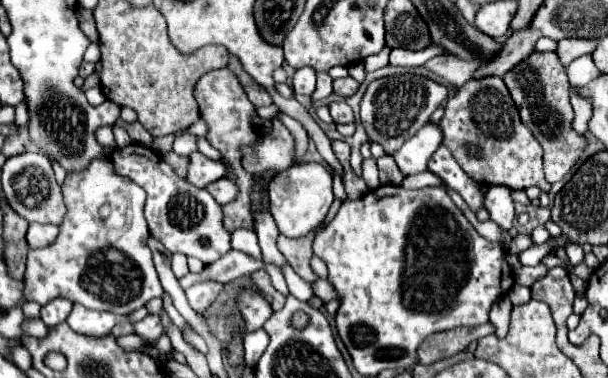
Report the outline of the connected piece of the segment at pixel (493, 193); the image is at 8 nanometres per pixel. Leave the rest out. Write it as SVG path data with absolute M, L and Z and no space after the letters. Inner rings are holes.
M489 187L485 209L489 211L491 219L497 221L503 229L511 229L513 225L513 199L509 187Z

